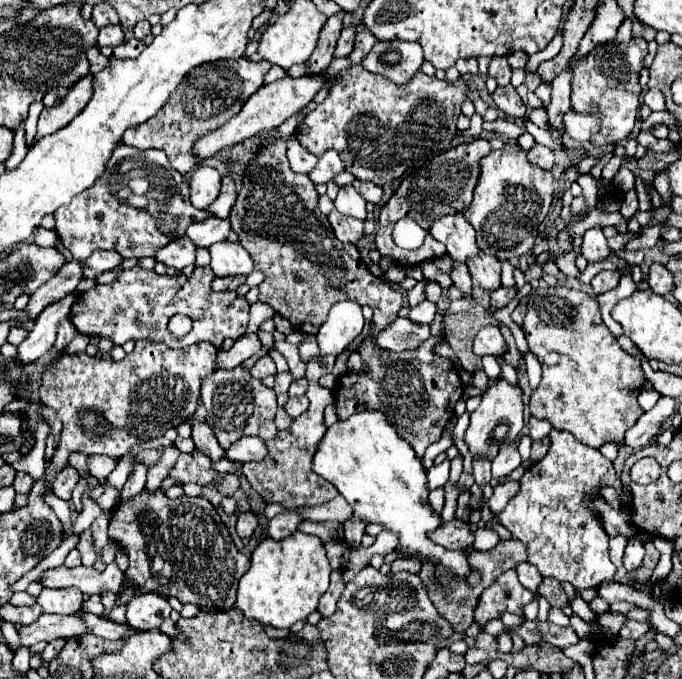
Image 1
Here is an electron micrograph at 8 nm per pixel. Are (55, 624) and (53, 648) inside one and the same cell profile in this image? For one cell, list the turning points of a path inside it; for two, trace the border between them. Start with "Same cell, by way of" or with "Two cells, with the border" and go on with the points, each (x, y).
Two cells, with the border (48, 642), (59, 638), (64, 638), (66, 640)

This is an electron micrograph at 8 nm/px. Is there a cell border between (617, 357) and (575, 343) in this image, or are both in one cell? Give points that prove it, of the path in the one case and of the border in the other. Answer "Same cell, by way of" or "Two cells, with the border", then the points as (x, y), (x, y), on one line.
Same cell, by way of (596, 354)

